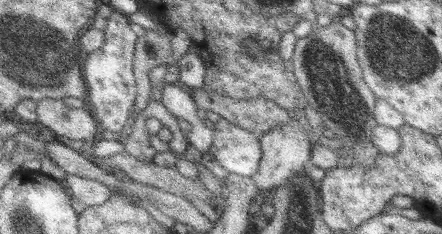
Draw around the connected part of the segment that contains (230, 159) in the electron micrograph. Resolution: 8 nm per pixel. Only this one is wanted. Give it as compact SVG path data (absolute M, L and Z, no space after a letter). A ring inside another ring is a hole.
M220 118L213 123L212 144L208 151L227 174L253 178L259 164L259 158L261 158L258 136L257 133L247 131Z

